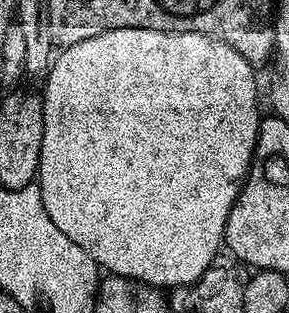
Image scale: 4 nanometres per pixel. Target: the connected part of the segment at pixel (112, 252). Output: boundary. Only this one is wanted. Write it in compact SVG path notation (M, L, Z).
M115 28L111 32L103 32L99 36L91 36L91 40L79 40L79 44L71 44L64 47L54 57L53 65L49 68L49 73L43 79L45 90L40 91L41 111L43 112L43 144L41 145L41 164L37 167L36 181L39 183L42 192L42 200L48 216L51 216L52 223L60 229L68 237L79 244L83 251L90 254L97 262L102 271L108 272L110 275L117 275L121 278L128 279L130 283L140 285L145 288L174 288L178 286L190 286L193 282L199 281L207 268L213 262L218 261L220 250L223 250L225 240L225 225L227 224L227 216L231 212L231 208L235 204L235 200L241 191L241 185L245 182L245 178L249 175L249 166L253 163L253 153L255 152L255 144L257 143L257 133L261 127L263 117L262 111L257 111L257 78L255 75L255 67L247 60L243 60L243 56L239 56L239 52L235 52L235 48L231 48L231 44L223 44L223 40L212 38L206 34L199 32L163 32L162 30L152 30L151 28Z

